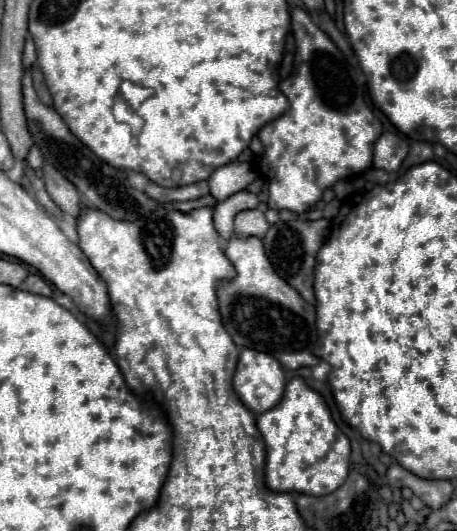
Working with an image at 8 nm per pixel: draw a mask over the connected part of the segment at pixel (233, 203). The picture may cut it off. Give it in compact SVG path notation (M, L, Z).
M238 192L226 198L224 202L218 202L214 206L214 228L224 238L230 240L234 236L234 216L242 210L250 210L258 206L256 194L250 192Z

